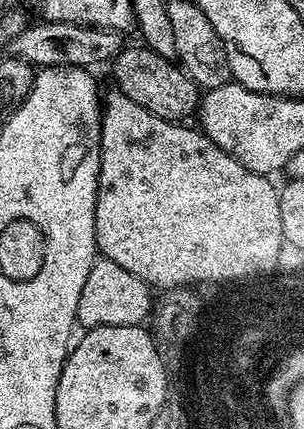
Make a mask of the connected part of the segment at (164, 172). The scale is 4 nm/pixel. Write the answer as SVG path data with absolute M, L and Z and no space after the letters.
M119 91L105 94L102 102L102 126L100 127L100 171L98 172L98 194L96 195L96 211L94 212L94 234L98 244L98 253L105 260L120 263L124 271L132 271L141 281L151 287L190 287L193 281L227 281L233 283L247 279L258 279L263 275L275 272L278 260L282 257L284 242L280 227L280 199L279 190L269 176L248 171L248 167L241 165L232 155L220 151L216 143L207 139L205 133L197 128L189 129L189 124L175 123L158 118L152 112L140 107Z

